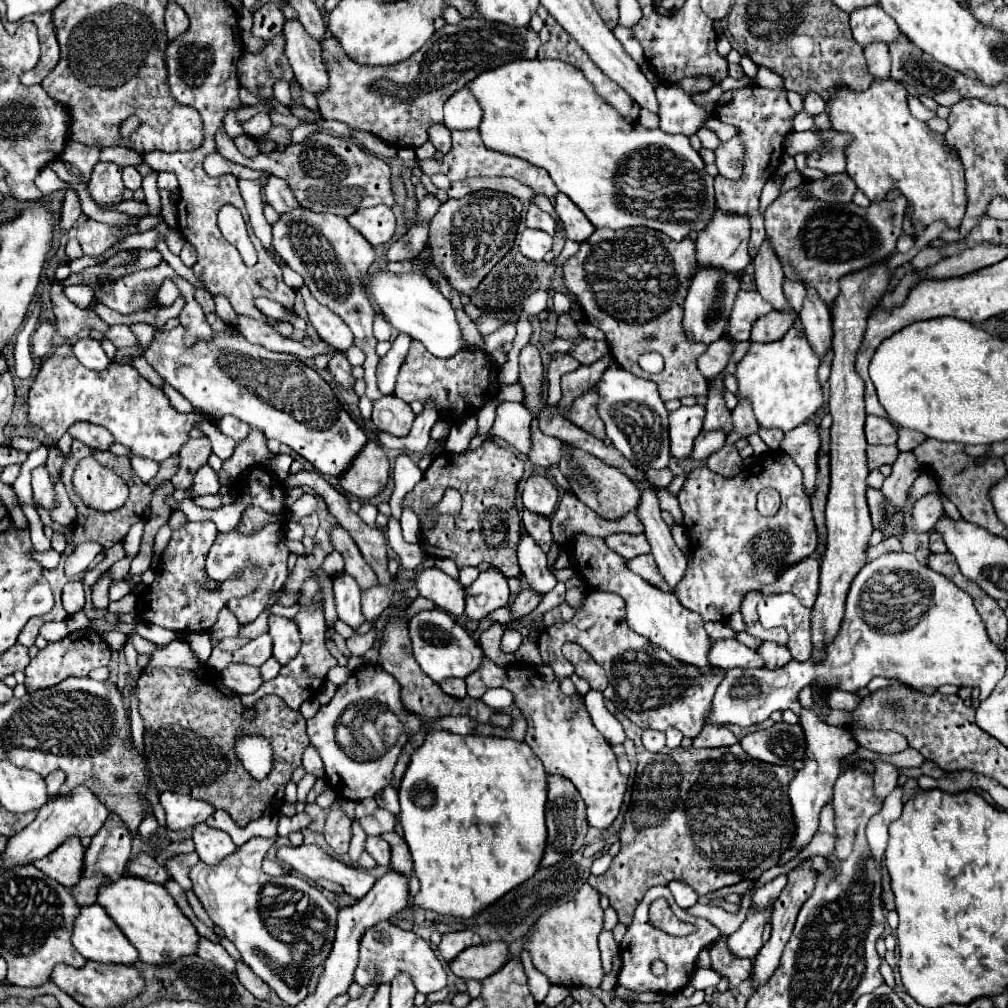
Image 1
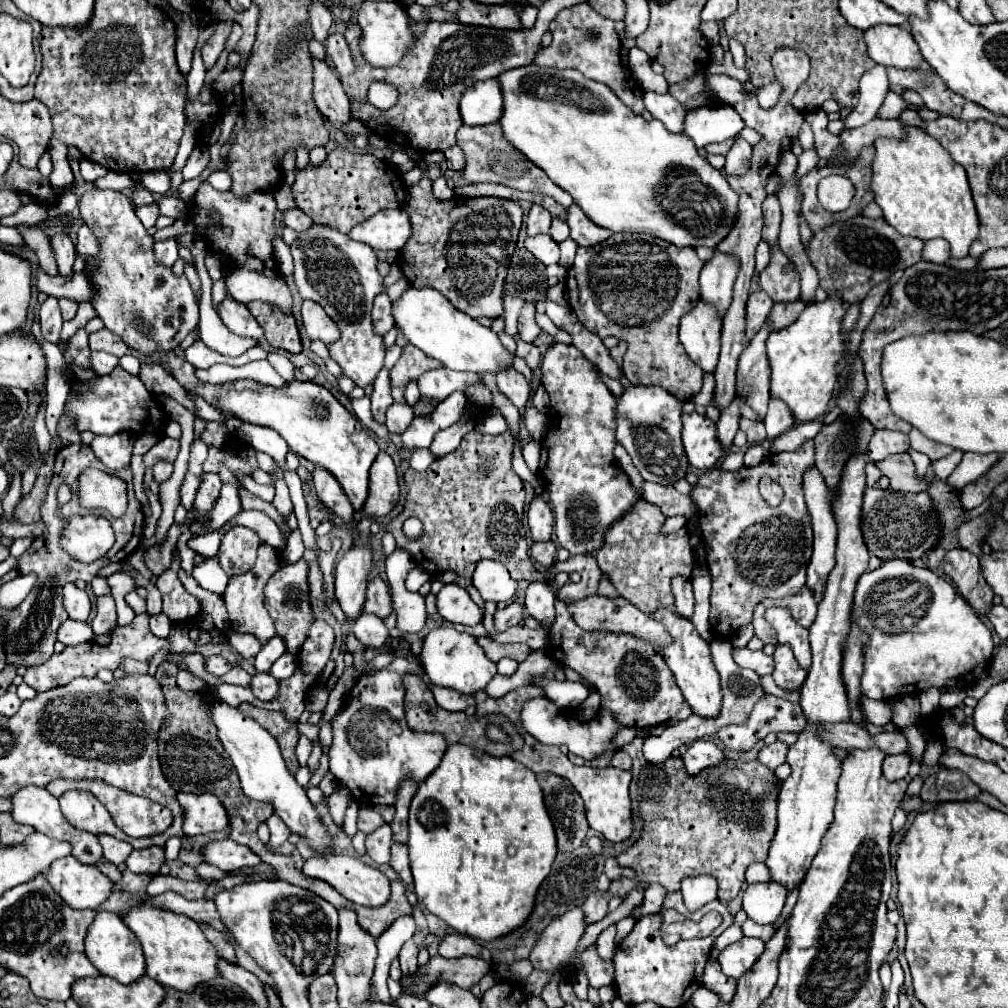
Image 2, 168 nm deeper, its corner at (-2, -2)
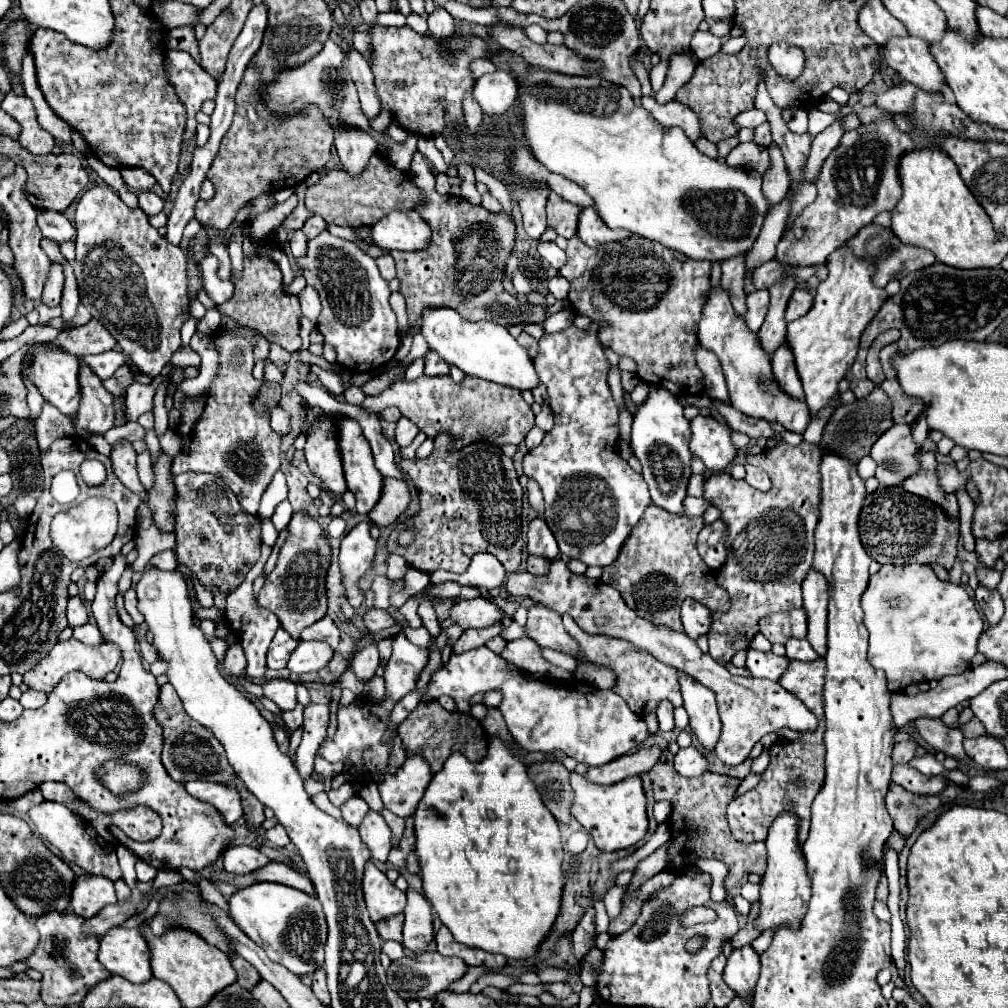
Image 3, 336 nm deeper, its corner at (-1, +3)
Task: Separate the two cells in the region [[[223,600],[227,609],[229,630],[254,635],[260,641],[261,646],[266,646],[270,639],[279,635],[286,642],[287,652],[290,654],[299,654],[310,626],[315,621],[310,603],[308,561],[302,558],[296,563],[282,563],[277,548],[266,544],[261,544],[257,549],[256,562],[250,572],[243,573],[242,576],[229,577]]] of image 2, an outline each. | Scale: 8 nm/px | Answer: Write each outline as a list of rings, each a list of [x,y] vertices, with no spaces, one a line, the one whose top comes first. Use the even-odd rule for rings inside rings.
[[[261,544],[257,549],[257,558],[253,569],[243,573],[242,576],[229,577],[226,592],[223,595],[225,607],[227,609],[227,622],[229,630],[254,635],[261,646],[266,646],[277,635],[274,620],[267,613],[263,603],[263,589],[266,582],[274,573],[277,573],[282,565],[277,548],[270,545]]]
[[[306,558],[296,563],[282,563],[277,573],[266,582],[263,589],[263,603],[274,620],[277,635],[286,642],[287,652],[299,654],[315,618],[310,603],[309,564]]]

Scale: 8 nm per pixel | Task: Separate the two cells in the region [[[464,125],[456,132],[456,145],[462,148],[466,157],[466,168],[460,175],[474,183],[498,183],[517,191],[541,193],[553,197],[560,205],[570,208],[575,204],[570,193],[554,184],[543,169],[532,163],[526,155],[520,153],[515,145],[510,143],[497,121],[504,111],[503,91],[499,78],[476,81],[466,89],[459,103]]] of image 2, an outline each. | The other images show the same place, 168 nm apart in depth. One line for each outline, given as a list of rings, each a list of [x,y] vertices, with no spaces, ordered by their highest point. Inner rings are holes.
[[[499,78],[476,81],[466,89],[459,106],[464,125],[481,126],[499,121],[504,111]]]
[[[498,122],[481,126],[462,125],[456,133],[456,145],[462,148],[466,157],[466,168],[460,172],[460,175],[472,184],[498,183],[517,191],[548,195],[565,208],[570,208],[572,204],[575,204],[570,193],[564,191],[558,184],[554,184],[543,169],[532,163],[504,137],[502,126]]]

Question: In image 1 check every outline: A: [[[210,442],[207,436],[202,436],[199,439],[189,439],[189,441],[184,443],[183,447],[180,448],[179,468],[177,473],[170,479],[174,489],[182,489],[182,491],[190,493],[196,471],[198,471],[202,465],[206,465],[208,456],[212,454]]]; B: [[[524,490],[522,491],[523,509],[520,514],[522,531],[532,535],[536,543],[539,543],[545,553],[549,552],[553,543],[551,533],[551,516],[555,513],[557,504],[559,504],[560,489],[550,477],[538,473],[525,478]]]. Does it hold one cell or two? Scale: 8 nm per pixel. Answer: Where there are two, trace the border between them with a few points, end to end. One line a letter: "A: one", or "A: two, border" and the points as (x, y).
A: one
B: two, border (524, 507), (537, 513), (545, 514), (550, 518)

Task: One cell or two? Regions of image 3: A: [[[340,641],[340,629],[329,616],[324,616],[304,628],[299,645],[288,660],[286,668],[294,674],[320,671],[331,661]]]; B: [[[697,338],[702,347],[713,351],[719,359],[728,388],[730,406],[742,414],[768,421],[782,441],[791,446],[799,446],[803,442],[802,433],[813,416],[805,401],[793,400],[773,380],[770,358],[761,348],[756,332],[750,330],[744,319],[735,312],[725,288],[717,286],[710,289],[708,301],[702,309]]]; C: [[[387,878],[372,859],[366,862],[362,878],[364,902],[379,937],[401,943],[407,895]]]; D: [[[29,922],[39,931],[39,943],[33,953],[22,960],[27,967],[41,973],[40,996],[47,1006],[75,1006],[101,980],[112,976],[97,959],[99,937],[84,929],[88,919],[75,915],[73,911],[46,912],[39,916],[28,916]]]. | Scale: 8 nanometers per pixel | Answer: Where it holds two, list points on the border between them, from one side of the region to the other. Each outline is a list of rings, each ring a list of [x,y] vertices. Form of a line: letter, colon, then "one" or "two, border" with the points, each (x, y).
A: two, border (300, 640), (323, 641), (334, 648)
B: two, border (769, 423), (777, 421), (788, 430), (801, 433)
C: two, border (403, 913), (399, 912), (390, 915), (374, 923)
D: one

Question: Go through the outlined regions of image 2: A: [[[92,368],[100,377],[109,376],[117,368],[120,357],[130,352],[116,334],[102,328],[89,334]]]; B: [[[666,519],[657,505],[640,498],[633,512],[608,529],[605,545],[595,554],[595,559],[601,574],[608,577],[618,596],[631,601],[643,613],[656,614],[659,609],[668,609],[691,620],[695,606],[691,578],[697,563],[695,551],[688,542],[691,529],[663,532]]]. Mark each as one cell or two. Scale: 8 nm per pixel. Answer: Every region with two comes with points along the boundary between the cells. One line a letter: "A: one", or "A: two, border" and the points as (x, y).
A: two, border (91, 352), (105, 351), (119, 357)
B: two, border (690, 580), (682, 576), (676, 576), (670, 582), (675, 611)

